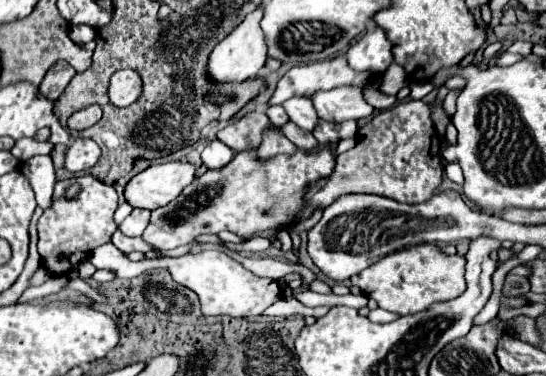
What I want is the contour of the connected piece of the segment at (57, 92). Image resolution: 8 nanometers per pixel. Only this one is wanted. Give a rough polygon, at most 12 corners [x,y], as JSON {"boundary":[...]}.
{"boundary":[[58,61],[38,85],[46,99],[56,101],[76,71]]}

